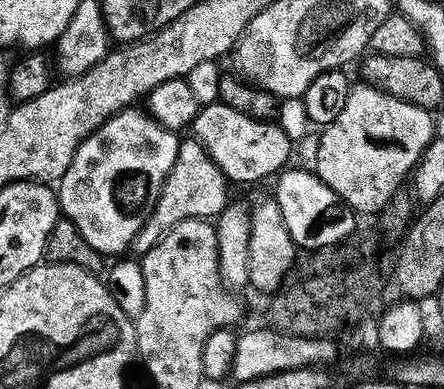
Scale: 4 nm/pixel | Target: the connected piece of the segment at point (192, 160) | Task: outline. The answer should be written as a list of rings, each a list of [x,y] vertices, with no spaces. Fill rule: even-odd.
[[[193,138],[181,139],[179,152],[163,184],[162,193],[159,194],[146,224],[135,236],[133,251],[145,254],[148,250],[152,250],[152,246],[160,242],[163,232],[185,220],[219,217],[228,205],[226,188],[228,189],[226,175],[212,162],[210,155],[203,150],[202,144]]]

